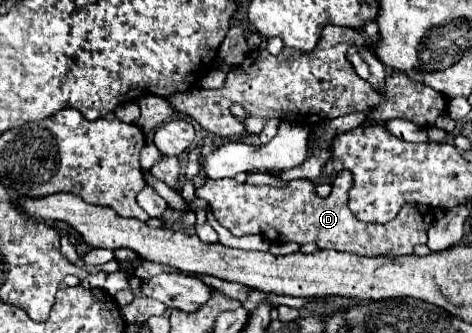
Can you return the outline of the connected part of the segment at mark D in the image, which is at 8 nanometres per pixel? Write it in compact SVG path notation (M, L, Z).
M340 171L338 179L332 185L332 193L328 197L320 197L316 193L316 185L308 179L294 179L288 181L286 187L272 187L272 185L260 185L252 187L246 183L236 183L234 179L206 179L202 187L196 189L196 197L208 199L212 205L212 213L218 219L222 227L226 227L234 237L242 235L262 235L270 243L294 242L298 245L304 243L316 243L320 249L336 249L346 253L358 253L358 255L410 255L414 245L426 243L426 231L434 223L434 215L430 209L418 207L418 205L404 205L396 219L388 223L364 223L356 219L348 207L348 191L354 185L354 177L350 171Z

